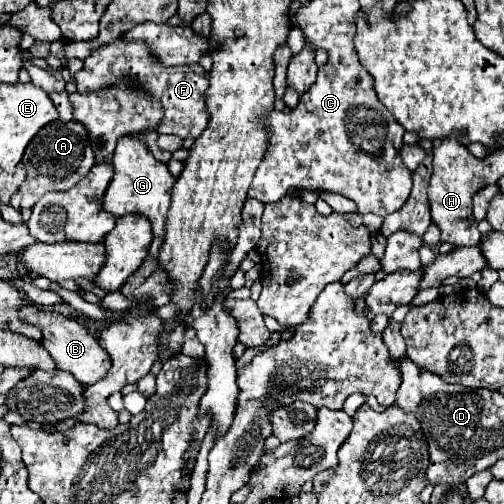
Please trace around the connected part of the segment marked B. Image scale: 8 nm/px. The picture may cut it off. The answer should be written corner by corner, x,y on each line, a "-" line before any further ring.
24,308
22,316
24,316
24,320
28,324
34,324
34,326
38,326
42,330
42,334
44,334
42,346
54,358
56,366
60,370
68,370
70,374
74,374
74,378
80,380
82,384
90,386
92,382
98,382
100,378
104,378
106,372
110,370
110,356
100,346
100,342
80,322
70,320
64,314
54,312
54,310
46,310
46,308
42,308
42,310

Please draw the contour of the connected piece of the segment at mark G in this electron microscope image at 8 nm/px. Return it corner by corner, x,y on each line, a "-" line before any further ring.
122,136
114,150
114,178
104,194
104,210
110,214
142,214
150,218
154,236
164,236
166,212
170,208
170,190
176,178
170,174
168,166
158,162
142,140
134,136

